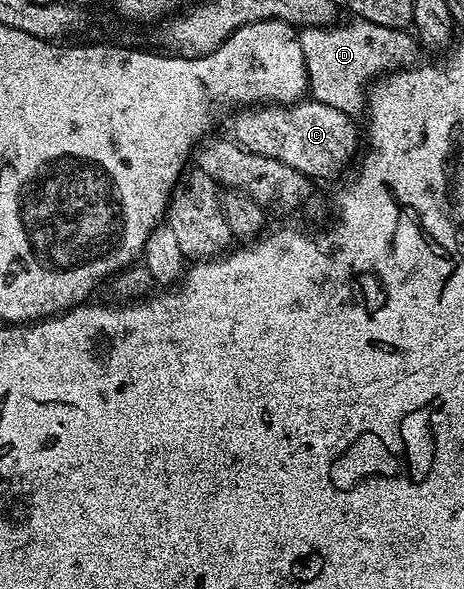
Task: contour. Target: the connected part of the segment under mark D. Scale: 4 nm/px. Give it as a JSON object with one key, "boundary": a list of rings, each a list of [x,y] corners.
{"boundary":[[[360,18],[330,27],[304,27],[299,33],[300,47],[307,66],[310,95],[316,102],[338,108],[350,116],[364,111],[367,83],[396,70],[408,69],[418,58],[418,43],[406,29],[386,28]]]}

